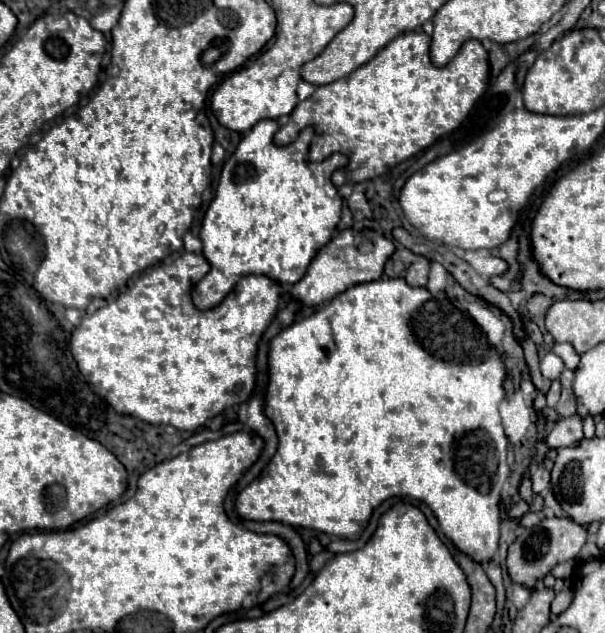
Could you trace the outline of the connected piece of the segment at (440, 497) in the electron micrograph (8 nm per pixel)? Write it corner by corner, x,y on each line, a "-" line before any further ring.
377,279
377,281
369,281
369,283
357,283
353,287
349,287
347,291
339,293
335,299
331,299
327,305
323,305
321,309
317,309
311,317
307,319
301,319
290,326
287,326
281,330
281,333
277,337
273,337
269,345
269,385
267,385
267,395
265,395
265,409
263,413
271,419
275,431
277,431
277,437
279,437
279,447
277,447
277,453
273,455
273,459
269,461
269,465
263,469
263,473
251,481
245,489
239,491
237,499
235,499
235,509
237,513
243,517
243,519
251,519
251,521
279,521
279,523
285,523
285,525
291,525
291,527
307,527
307,529
315,529
315,531
323,531
327,535
337,535
337,537
345,537
345,539
357,539
361,535
361,531
365,529
373,509
377,505
381,505
385,499
389,497
413,497
413,499
421,499
423,503
427,503
427,507
433,511
433,515
437,517
439,521
439,529
445,533
447,539
451,539
455,543
455,547
465,553
467,557
471,557
475,563
487,563
493,559
495,551
497,551
497,545
499,545
499,493
501,493
501,487
503,483
507,481
509,477
509,465
507,465
507,437
503,433
503,425
501,425
501,417
499,417
499,403
501,399
505,397
505,389
503,389
503,381
505,381
505,365
503,365
503,359
501,355
497,353
497,349
493,345
489,345
487,341
487,335
477,327
477,323
473,319
469,319
465,313
461,313
455,303
445,297
445,295
431,295
425,287
411,287
405,283
405,279

